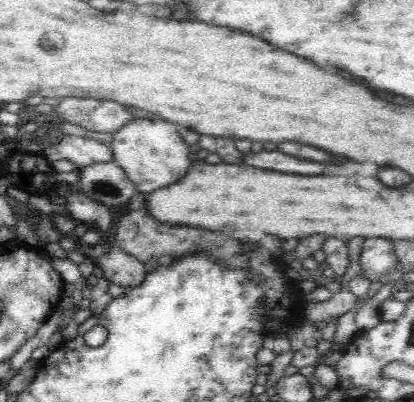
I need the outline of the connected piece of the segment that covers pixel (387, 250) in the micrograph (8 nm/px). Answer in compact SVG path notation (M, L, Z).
M370 237L364 240L360 254L360 275L370 284L378 281L382 275L394 271L396 262L393 239Z

